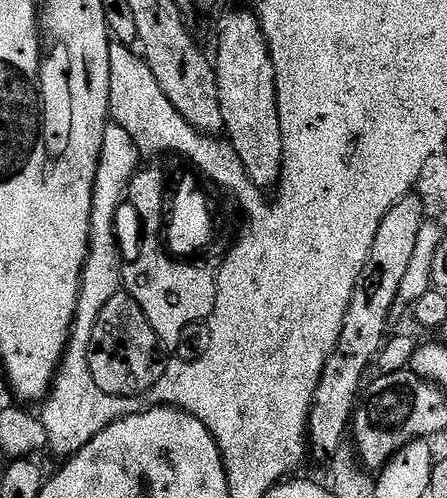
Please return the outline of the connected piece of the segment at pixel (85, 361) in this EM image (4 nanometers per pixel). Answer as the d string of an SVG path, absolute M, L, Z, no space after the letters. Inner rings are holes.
M110 41L109 59L111 60L109 116L120 128L113 124L105 128L101 159L97 165L95 188L93 189L93 219L91 220L93 232L89 235L89 258L85 262L85 271L81 273L81 291L77 297L77 317L73 319L73 327L69 330L69 342L65 345L65 354L61 357L61 364L57 368L57 377L49 387L48 395L40 407L42 410L39 411L40 420L49 437L48 449L54 450L61 460L72 458L84 446L91 444L91 440L95 440L95 436L99 436L99 432L103 432L103 428L107 428L121 418L126 418L135 410L134 399L111 396L107 392L103 392L103 388L99 388L99 384L95 384L89 367L89 345L95 320L99 316L103 304L107 304L107 300L111 300L111 296L118 294L123 286L123 261L121 262L120 256L117 255L117 226L113 221L116 220L117 213L121 210L121 202L123 206L126 201L129 182L139 166L137 163L139 153L134 146L134 141L145 138L145 142L149 142L149 150L163 150L167 155L175 156L179 150L185 150L181 156L183 159L186 154L205 154L205 146L209 146L213 139L194 130L191 124L187 124L187 120L183 120L183 116L179 116L175 104L171 104L171 100L167 100L167 96L163 96L163 88L159 88L159 80L155 80L151 68L133 46L124 46ZM127 126L137 126L137 136L134 141L122 130Z

